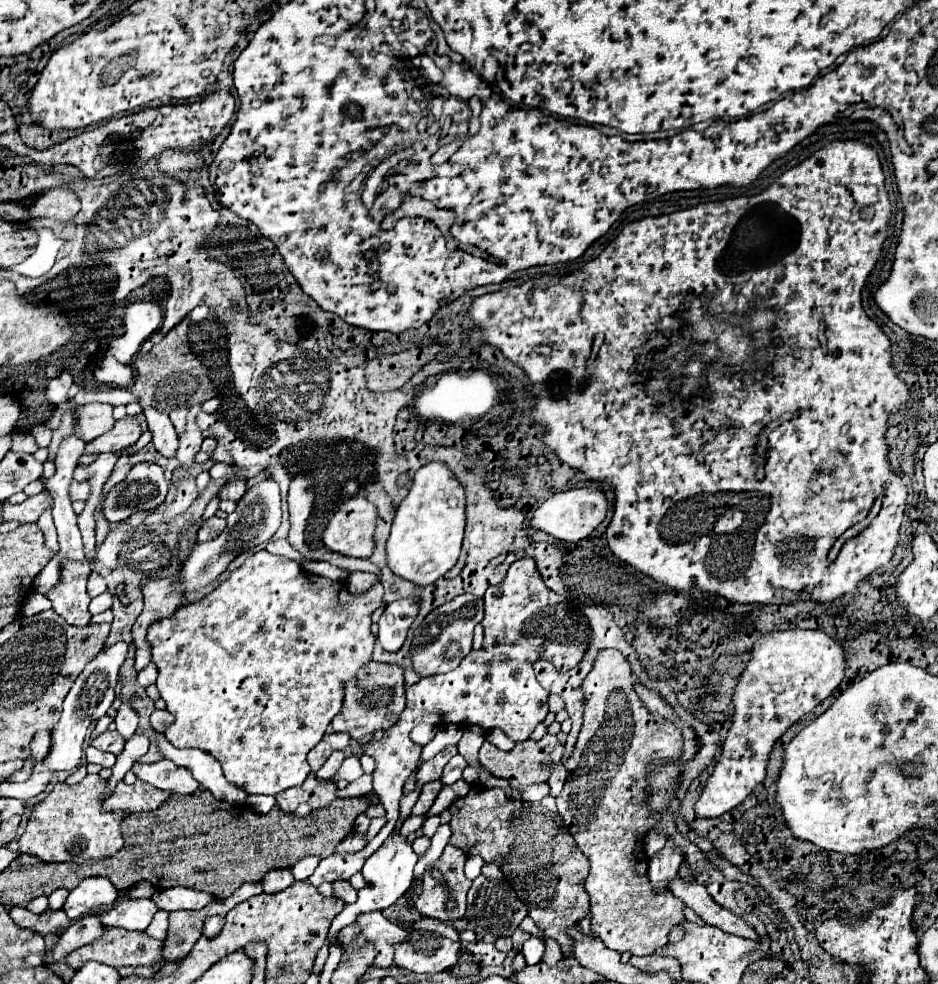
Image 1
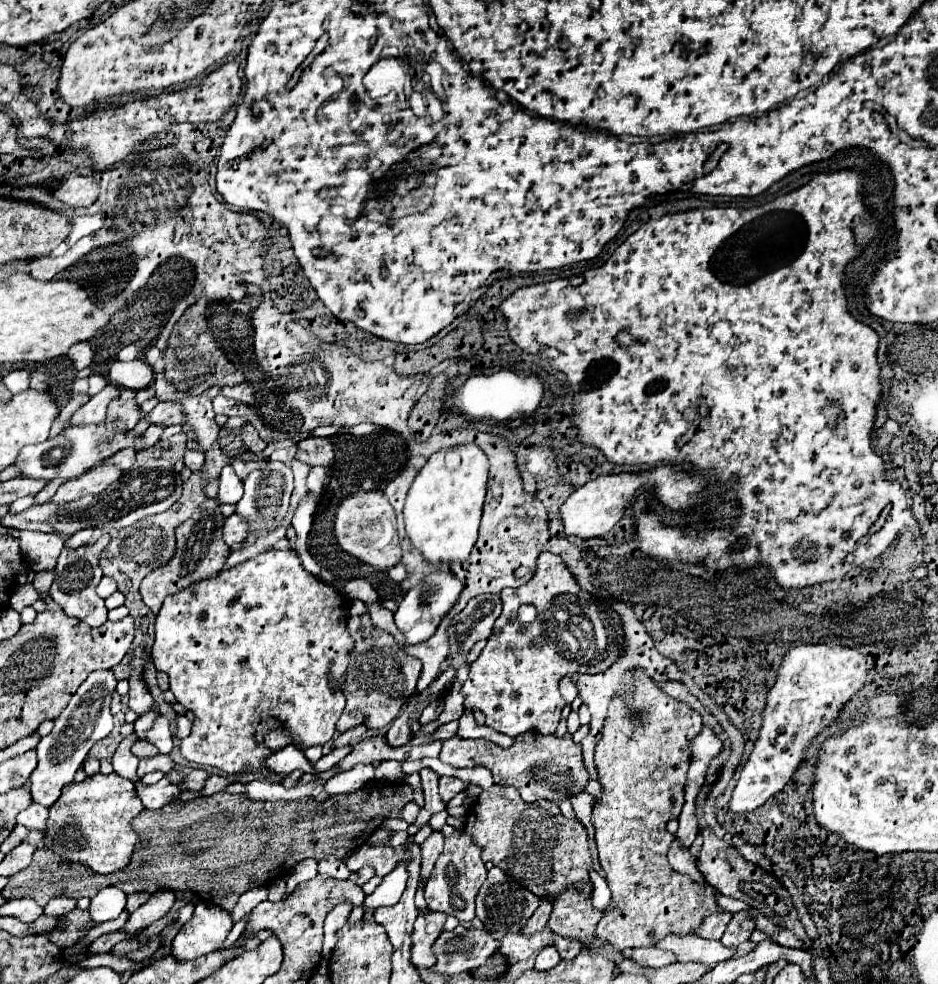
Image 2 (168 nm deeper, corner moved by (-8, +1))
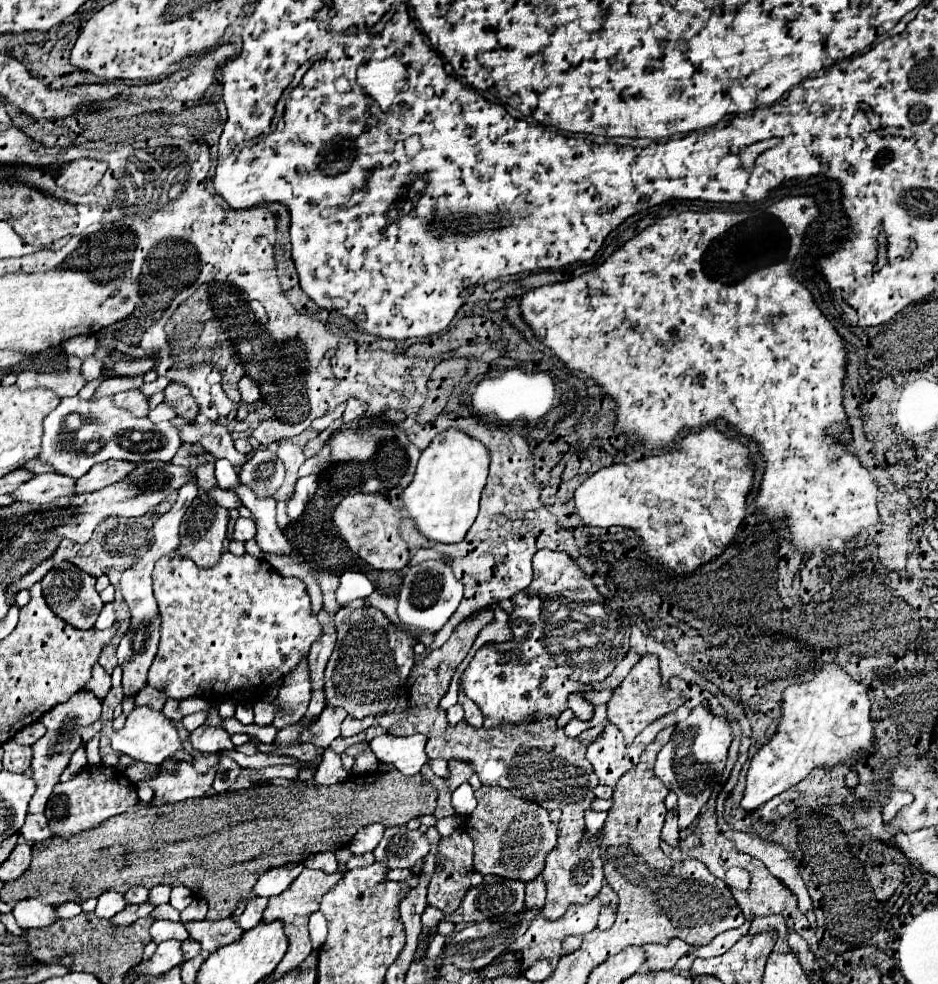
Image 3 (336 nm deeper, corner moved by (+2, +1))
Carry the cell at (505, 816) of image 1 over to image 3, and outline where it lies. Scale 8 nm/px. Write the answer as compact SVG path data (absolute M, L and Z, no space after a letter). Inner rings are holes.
M481 786L475 796L477 808L465 822L465 832L475 842L475 870L483 876L495 874L519 882L535 880L545 868L547 854L557 844L557 826L549 820L549 812L499 786Z

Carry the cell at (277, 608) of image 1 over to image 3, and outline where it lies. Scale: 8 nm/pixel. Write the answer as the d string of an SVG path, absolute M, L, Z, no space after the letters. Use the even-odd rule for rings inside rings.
M171 552L153 570L153 590L161 614L161 640L147 684L159 688L169 698L185 700L199 696L219 702L241 694L241 700L255 700L289 676L307 658L311 644L323 636L323 626L311 610L305 584L299 578L281 576L269 562L251 554L233 556L223 552L217 566L199 568L193 560Z

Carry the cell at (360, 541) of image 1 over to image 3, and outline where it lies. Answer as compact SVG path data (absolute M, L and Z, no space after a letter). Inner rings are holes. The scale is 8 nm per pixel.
M353 494L345 496L335 512L333 512L333 526L341 540L355 552L361 560L365 560L375 570L403 570L409 562L407 544L399 536L397 528L399 520L393 512L389 500L381 494Z

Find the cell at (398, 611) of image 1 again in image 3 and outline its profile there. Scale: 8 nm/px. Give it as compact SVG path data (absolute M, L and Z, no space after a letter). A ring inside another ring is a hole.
M427 560L407 570L399 592L397 616L401 624L411 632L417 632L417 634L437 632L457 610L461 598L463 598L463 584L453 576L451 568L443 560Z

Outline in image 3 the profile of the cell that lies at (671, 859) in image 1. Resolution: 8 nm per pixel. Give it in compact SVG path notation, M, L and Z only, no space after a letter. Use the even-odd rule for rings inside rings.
M697 706L691 714L675 726L675 732L667 746L657 754L655 774L661 782L679 798L679 828L687 828L701 808L707 804L715 778L725 768L727 750L731 744L731 728L725 718L717 718L705 706Z

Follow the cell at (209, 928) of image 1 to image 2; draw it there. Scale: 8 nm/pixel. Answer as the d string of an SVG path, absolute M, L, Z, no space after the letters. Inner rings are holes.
M199 900L195 904L193 918L175 936L177 944L173 944L173 952L171 952L173 958L195 960L203 954L213 952L223 944L231 926L233 926L233 920L227 910Z

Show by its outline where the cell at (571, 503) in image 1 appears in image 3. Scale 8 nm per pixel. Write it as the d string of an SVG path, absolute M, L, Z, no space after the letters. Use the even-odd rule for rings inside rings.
M707 426L699 432L691 432L687 434L673 450L669 452L661 452L657 456L647 456L647 458L641 458L641 460L635 460L631 464L615 464L615 466L609 466L609 468L603 468L595 474L591 474L577 490L575 490L575 512L579 514L581 522L585 526L599 526L599 528L609 528L609 526L627 526L627 528L633 528L635 532L639 532L641 536L641 544L645 548L645 552L655 560L655 562L661 562L665 566L669 566L671 570L675 570L677 574L681 572L693 572L695 568L699 568L701 564L709 562L711 558L719 556L727 546L729 542L733 540L743 516L745 516L745 496L751 488L751 482L753 482L753 462L749 460L749 450L735 442L735 440L729 440L725 438L715 426Z

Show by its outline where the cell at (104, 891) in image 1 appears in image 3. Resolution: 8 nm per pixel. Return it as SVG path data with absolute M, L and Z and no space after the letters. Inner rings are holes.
M109 890L109 892L103 892L103 894L97 898L95 914L97 914L99 918L111 918L111 916L115 916L117 912L121 912L123 908L125 908L123 896Z

